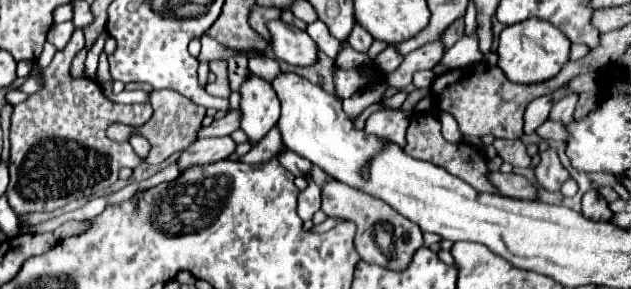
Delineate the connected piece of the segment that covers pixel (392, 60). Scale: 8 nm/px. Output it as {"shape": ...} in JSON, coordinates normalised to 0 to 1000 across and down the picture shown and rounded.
{"shape":[[[616,156],[610,176],[601,183],[601,197],[594,204],[594,225],[601,225],[601,239],[607,239],[607,253],[616,260],[620,246],[626,246],[635,225],[635,211],[639,197],[632,197],[632,183],[626,183],[623,163]]]}

